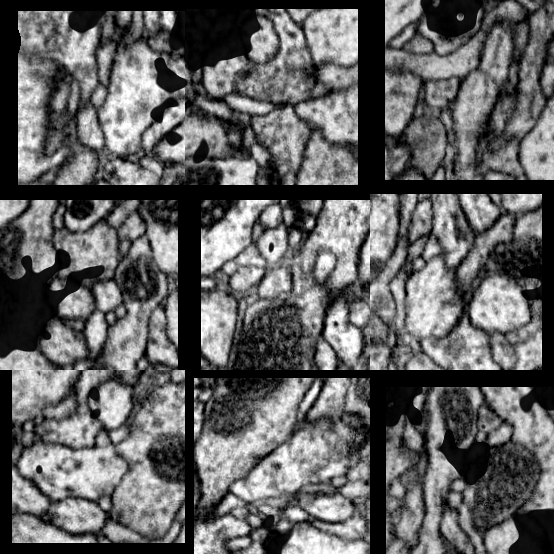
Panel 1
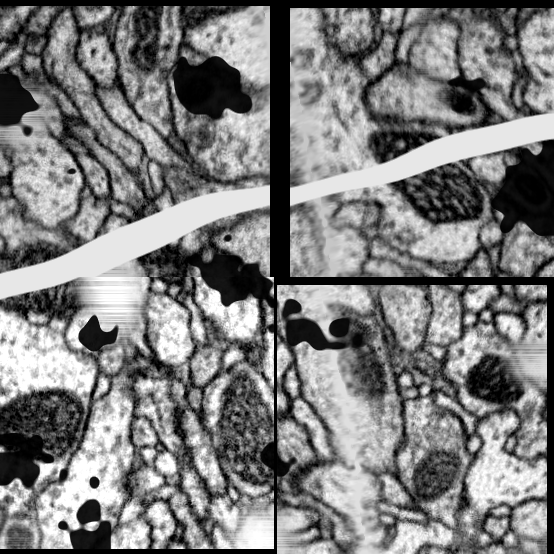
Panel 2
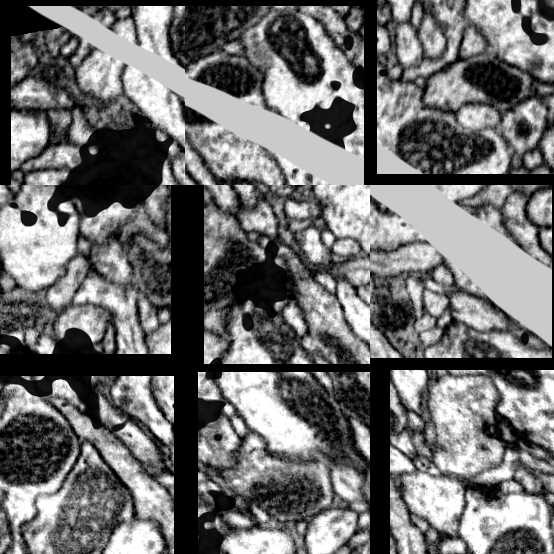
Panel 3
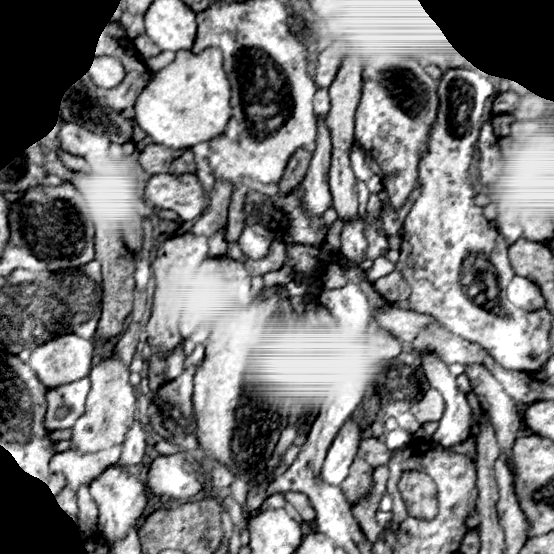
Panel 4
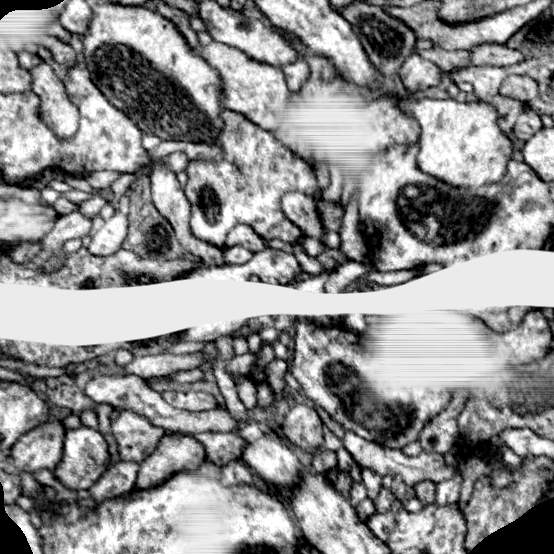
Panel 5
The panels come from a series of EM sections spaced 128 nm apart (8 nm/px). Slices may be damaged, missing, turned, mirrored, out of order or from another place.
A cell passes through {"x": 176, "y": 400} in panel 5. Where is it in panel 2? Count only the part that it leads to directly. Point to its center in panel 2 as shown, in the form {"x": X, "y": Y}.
{"x": 494, "y": 168}

